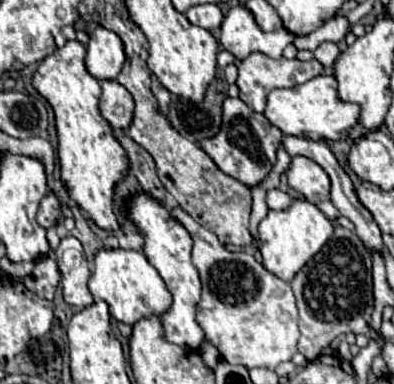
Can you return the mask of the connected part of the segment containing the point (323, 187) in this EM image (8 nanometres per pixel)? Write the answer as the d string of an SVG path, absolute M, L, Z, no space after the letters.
M293 157L289 169L289 185L305 197L329 197L331 191L331 179L327 173L307 157Z

